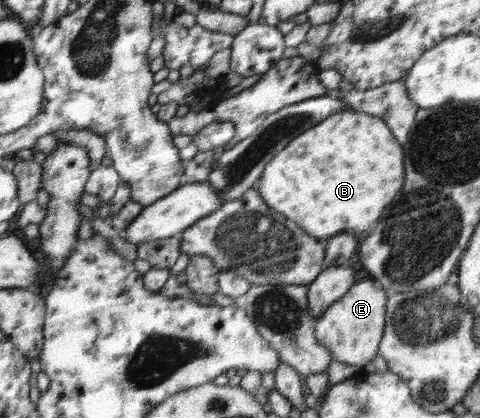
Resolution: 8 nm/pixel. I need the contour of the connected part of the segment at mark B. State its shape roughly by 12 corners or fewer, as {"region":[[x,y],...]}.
{"region":[[378,116],[286,144],[260,197],[309,235],[368,232],[404,184]]}

